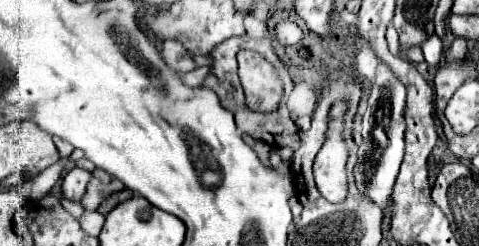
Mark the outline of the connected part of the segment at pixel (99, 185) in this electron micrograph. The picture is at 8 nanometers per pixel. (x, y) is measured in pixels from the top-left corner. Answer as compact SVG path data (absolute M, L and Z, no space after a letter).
M94 169L92 175L94 175L94 177L92 177L92 181L88 183L88 189L86 189L86 193L84 193L82 201L80 201L86 213L88 213L88 211L96 211L98 205L100 205L108 195L118 193L118 191L124 189L122 181L114 179L112 175L108 175L108 173L102 171L102 169Z

